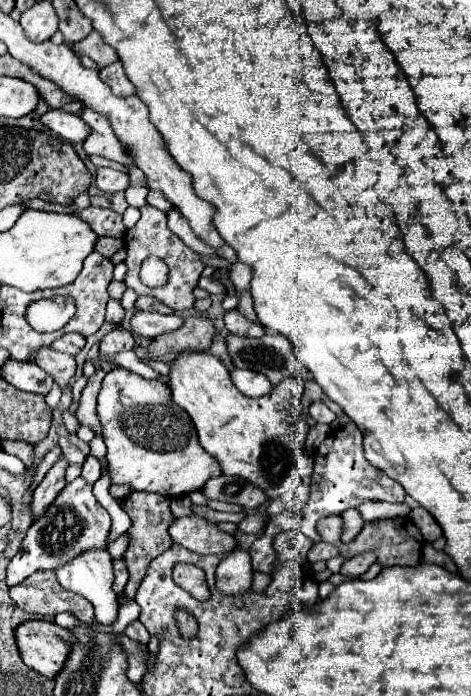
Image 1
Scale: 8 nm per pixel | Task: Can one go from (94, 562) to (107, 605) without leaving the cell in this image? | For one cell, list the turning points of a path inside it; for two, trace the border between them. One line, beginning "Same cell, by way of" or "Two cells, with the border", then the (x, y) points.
Same cell, by way of (98, 584)

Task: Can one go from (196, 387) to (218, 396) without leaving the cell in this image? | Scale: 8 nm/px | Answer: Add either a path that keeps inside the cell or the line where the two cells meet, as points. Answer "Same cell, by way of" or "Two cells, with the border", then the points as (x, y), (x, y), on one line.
Same cell, by way of (198, 382)

